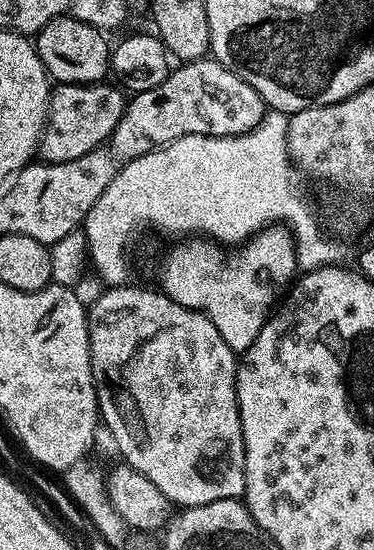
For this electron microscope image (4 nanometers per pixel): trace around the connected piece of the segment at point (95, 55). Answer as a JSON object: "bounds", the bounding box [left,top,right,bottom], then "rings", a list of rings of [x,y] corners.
{"bounds":[36,18,112,86],"rings":[[[53,18],[48,20],[48,24],[44,24],[42,30],[38,31],[36,45],[40,60],[55,83],[79,82],[82,86],[89,86],[101,83],[105,79],[102,77],[107,77],[110,74],[110,51],[112,46],[109,41],[106,43],[106,38],[107,35],[103,31],[97,30],[94,26],[84,24],[75,18]]]}

